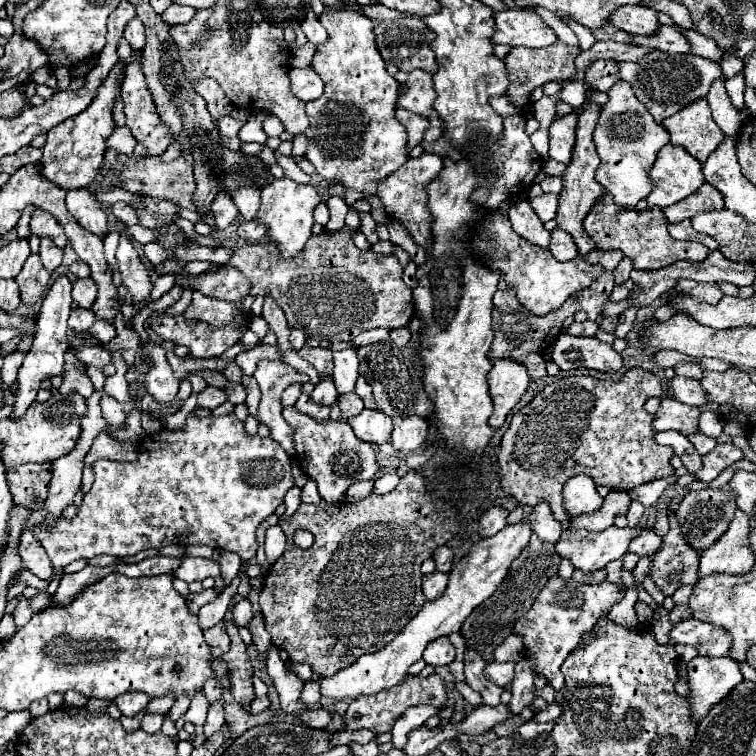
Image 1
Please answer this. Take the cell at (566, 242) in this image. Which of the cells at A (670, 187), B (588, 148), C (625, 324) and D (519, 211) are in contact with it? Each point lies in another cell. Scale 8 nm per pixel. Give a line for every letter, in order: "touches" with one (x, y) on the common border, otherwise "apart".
A: apart
B: touches (570, 236)
C: apart
D: touches (549, 240)

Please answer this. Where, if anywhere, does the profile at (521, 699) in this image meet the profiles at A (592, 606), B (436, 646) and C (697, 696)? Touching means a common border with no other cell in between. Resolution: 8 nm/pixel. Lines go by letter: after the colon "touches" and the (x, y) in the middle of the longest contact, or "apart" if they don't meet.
A: touches (531, 665)
B: apart
C: apart

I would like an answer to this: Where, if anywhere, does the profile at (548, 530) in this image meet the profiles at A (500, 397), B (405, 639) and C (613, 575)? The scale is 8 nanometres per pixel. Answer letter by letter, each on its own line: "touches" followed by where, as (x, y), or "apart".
A: apart
B: touches (529, 524)
C: apart

